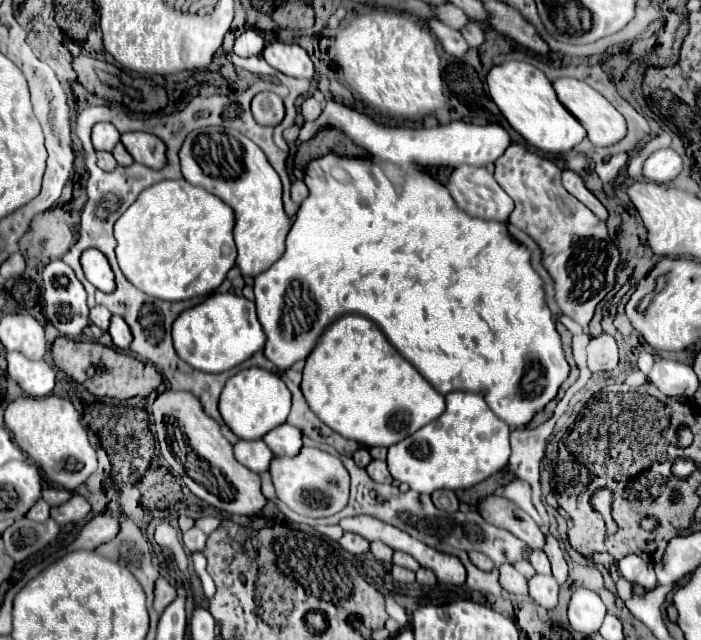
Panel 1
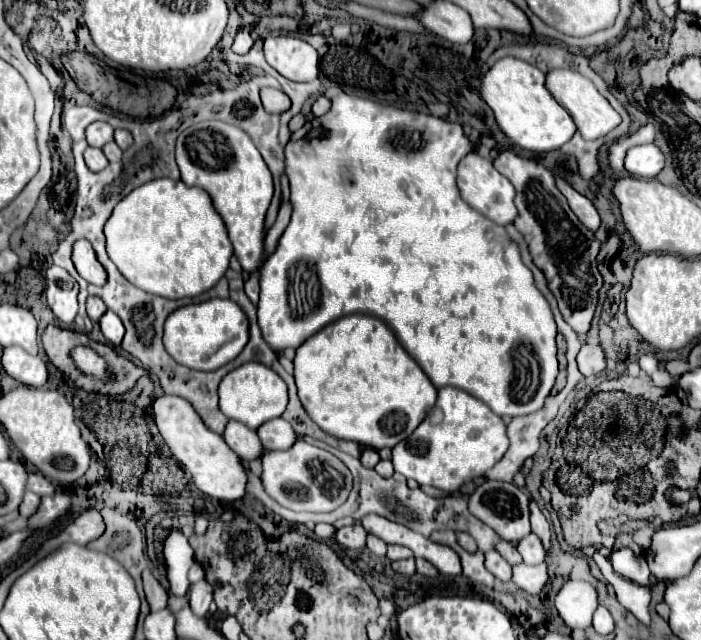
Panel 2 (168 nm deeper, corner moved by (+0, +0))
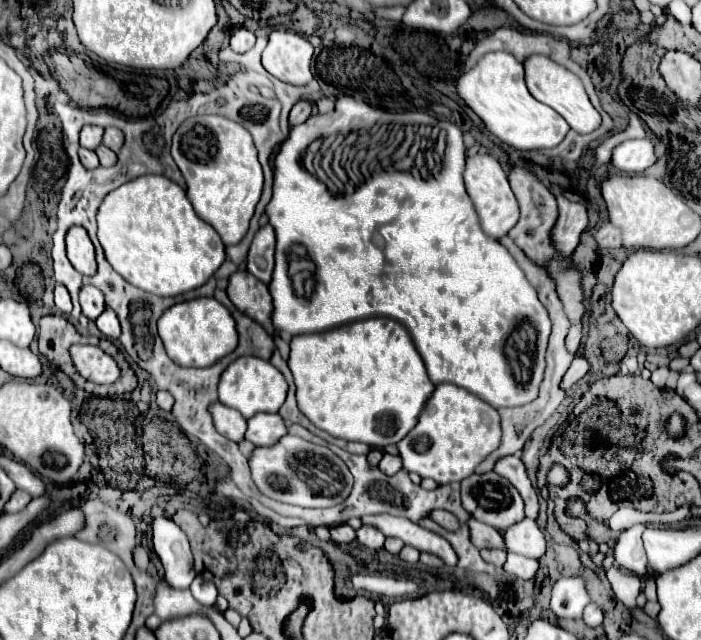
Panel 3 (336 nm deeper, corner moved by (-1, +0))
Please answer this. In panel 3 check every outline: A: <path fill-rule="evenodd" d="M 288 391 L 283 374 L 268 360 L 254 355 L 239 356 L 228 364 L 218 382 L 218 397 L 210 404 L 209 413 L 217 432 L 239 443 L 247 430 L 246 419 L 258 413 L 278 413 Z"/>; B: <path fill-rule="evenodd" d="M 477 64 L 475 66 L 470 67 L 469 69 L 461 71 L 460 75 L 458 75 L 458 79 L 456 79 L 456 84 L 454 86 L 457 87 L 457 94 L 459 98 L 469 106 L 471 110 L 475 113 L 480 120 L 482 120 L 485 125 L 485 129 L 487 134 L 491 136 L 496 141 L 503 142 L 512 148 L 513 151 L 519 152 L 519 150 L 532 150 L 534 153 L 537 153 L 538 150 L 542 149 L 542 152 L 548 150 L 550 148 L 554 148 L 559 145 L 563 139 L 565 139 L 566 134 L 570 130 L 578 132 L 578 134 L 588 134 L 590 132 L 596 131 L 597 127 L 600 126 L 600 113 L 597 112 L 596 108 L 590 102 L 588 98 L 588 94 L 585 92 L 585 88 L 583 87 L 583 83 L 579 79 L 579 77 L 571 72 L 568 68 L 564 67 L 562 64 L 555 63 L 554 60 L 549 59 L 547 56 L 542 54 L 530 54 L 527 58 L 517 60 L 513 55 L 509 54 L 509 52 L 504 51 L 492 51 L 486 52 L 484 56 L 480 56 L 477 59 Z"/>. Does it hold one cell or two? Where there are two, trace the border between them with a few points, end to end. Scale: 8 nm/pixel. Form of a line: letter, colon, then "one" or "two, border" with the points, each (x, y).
A: two, border (216, 398), (233, 407), (245, 419)
B: two, border (521, 62), (523, 77), (528, 91), (537, 100), (552, 107), (564, 119), (570, 129)

